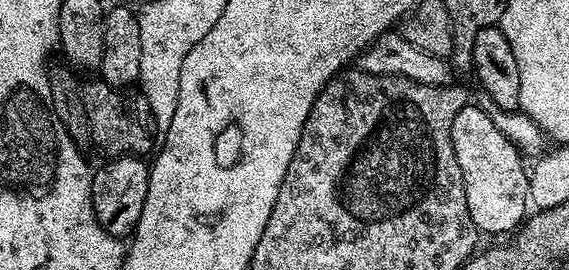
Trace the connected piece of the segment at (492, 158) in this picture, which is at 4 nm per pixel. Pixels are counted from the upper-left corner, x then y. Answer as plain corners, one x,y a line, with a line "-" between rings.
474,103
456,111
456,119
452,119
452,147
456,151
456,163
460,163
460,175
464,175
472,223
483,234
513,234
523,224
530,201
528,165
522,162
519,147
506,138
496,123
492,123
485,108

